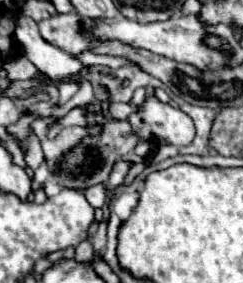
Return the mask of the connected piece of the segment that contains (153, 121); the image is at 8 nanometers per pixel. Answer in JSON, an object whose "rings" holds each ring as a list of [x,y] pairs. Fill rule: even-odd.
{"rings":[[[155,96],[147,98],[137,112],[129,114],[127,122],[135,128],[139,142],[149,142],[149,138],[155,138],[173,146],[185,146],[195,138],[191,118],[169,104],[159,102]]]}

